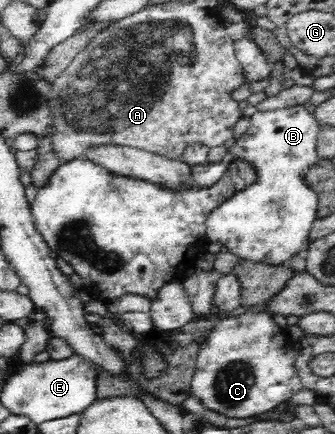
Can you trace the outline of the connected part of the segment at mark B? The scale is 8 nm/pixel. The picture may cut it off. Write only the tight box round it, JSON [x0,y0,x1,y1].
[190,105,319,265]

